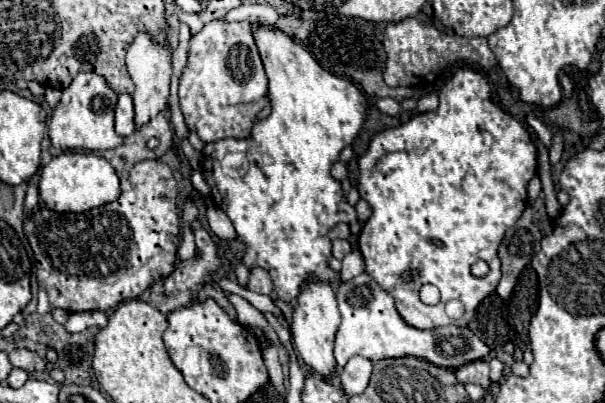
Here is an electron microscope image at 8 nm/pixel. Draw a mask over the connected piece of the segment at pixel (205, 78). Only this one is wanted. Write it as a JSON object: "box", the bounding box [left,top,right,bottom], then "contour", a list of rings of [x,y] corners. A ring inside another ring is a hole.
{"box":[178,21,268,143],"contour":[[[210,21],[192,37],[178,97],[188,129],[198,133],[204,143],[250,135],[258,111],[268,105],[268,79],[248,21]]]}

